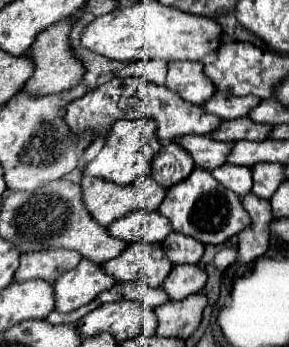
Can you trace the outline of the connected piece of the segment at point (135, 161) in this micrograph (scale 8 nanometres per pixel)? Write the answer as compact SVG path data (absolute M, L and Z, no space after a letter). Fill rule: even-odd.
M150 118L142 120L116 120L110 128L110 134L106 136L104 148L98 152L98 156L84 168L86 176L104 178L110 182L116 182L120 186L132 184L142 174L148 174L152 170L152 160L156 150L160 148L160 140L156 136L156 122ZM128 138L128 140L122 140Z

